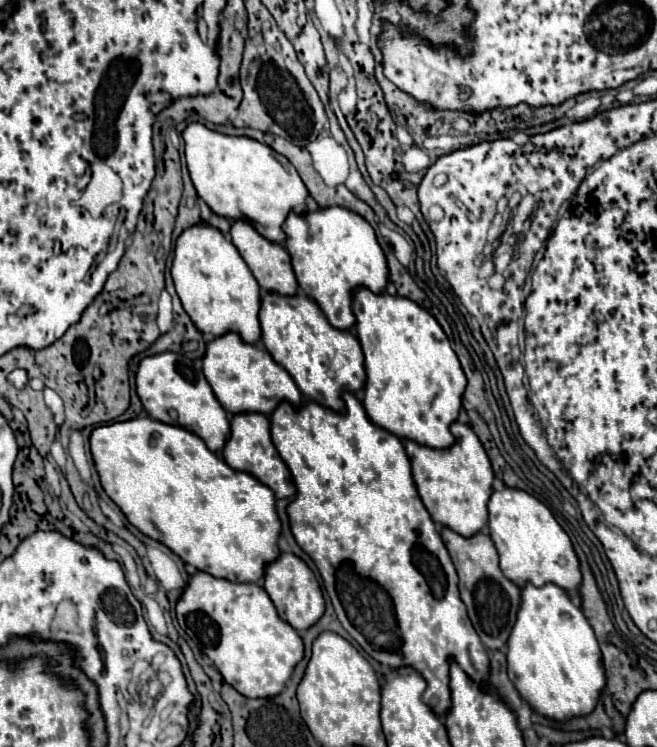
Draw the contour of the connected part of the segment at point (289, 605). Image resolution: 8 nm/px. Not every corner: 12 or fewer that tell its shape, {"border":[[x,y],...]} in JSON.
{"border":[[293,553],[265,565],[263,587],[297,631],[325,611],[313,571]]}

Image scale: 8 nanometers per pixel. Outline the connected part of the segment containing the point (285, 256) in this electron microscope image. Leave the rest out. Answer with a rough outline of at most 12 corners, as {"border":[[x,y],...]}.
{"border":[[237,219],[231,239],[263,291],[297,291],[291,257]]}

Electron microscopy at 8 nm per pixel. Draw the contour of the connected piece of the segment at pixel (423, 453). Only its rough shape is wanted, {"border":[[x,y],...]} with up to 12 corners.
{"border":[[479,437],[455,443],[407,439],[433,521],[469,537],[487,523],[493,469]]}

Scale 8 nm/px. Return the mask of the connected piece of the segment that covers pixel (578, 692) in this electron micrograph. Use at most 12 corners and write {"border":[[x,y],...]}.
{"border":[[555,583],[521,589],[509,677],[557,721],[605,687],[595,633]]}

